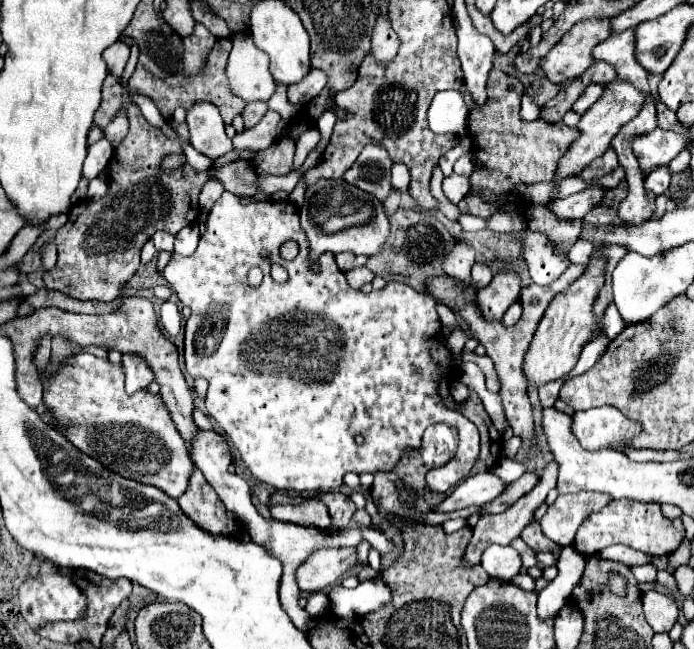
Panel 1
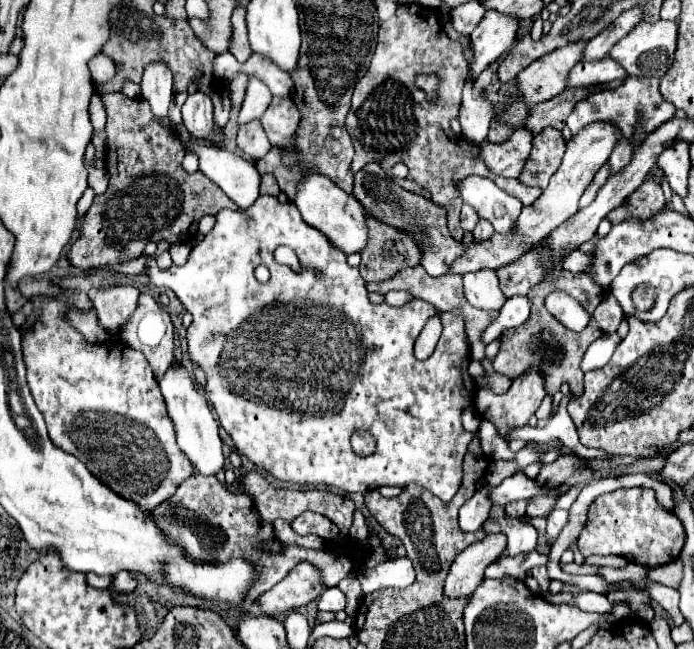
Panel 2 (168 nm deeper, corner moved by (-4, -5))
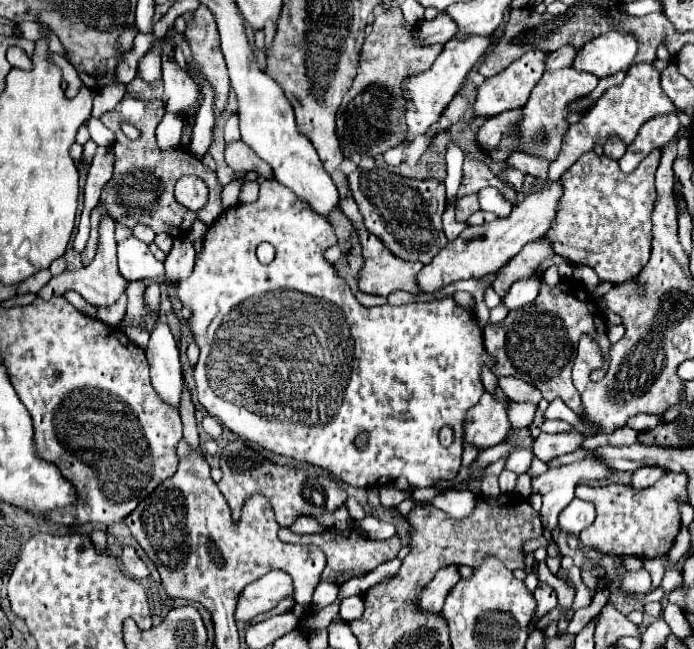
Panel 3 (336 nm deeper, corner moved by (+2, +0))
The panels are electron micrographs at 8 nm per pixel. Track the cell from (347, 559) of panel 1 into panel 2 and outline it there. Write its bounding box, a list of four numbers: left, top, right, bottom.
[258,562,324,614]

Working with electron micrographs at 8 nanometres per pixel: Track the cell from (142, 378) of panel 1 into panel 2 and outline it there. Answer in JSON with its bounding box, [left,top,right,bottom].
[122,294,174,382]

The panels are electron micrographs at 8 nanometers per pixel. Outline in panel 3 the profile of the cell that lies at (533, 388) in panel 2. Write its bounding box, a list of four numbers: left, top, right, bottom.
[464,393,510,449]

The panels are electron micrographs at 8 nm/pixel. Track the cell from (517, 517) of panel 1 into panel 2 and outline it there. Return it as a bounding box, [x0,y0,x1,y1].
[444,534,506,598]

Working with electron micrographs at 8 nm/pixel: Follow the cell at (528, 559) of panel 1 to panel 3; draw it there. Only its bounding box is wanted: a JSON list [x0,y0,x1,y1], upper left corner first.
[528,583,556,633]

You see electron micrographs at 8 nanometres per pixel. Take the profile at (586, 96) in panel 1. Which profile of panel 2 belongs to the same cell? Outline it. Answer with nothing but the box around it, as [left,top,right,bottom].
[566,76,676,136]

